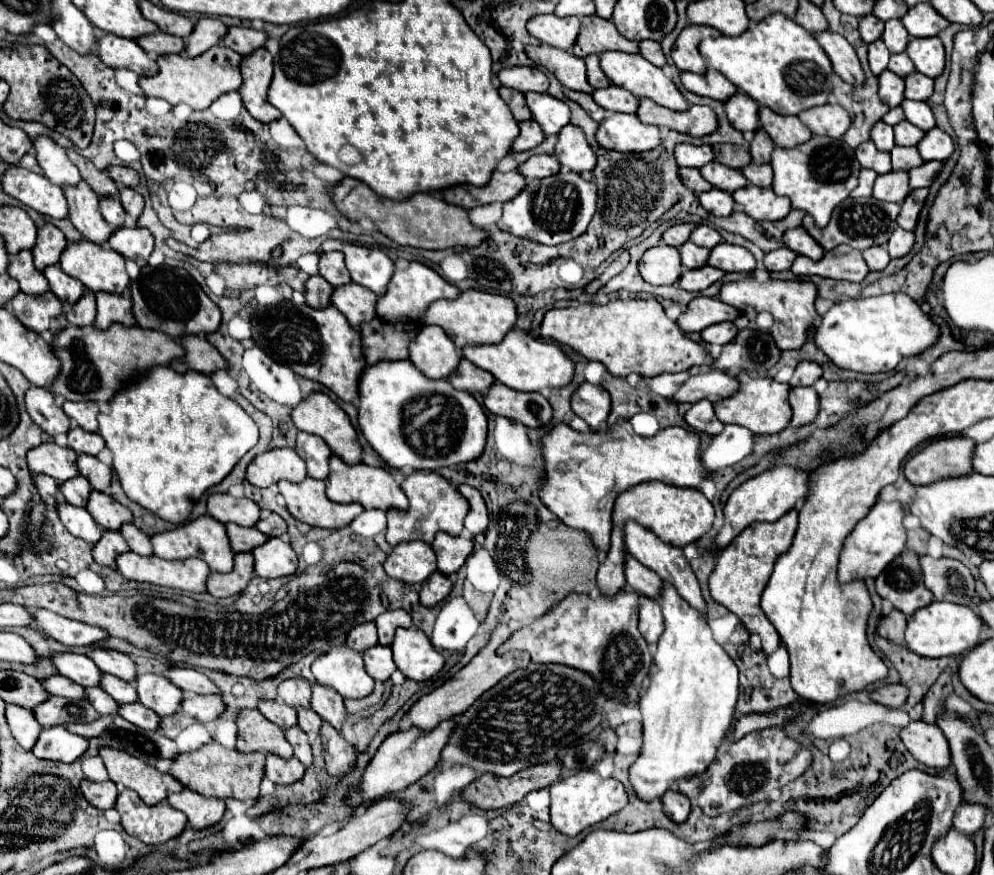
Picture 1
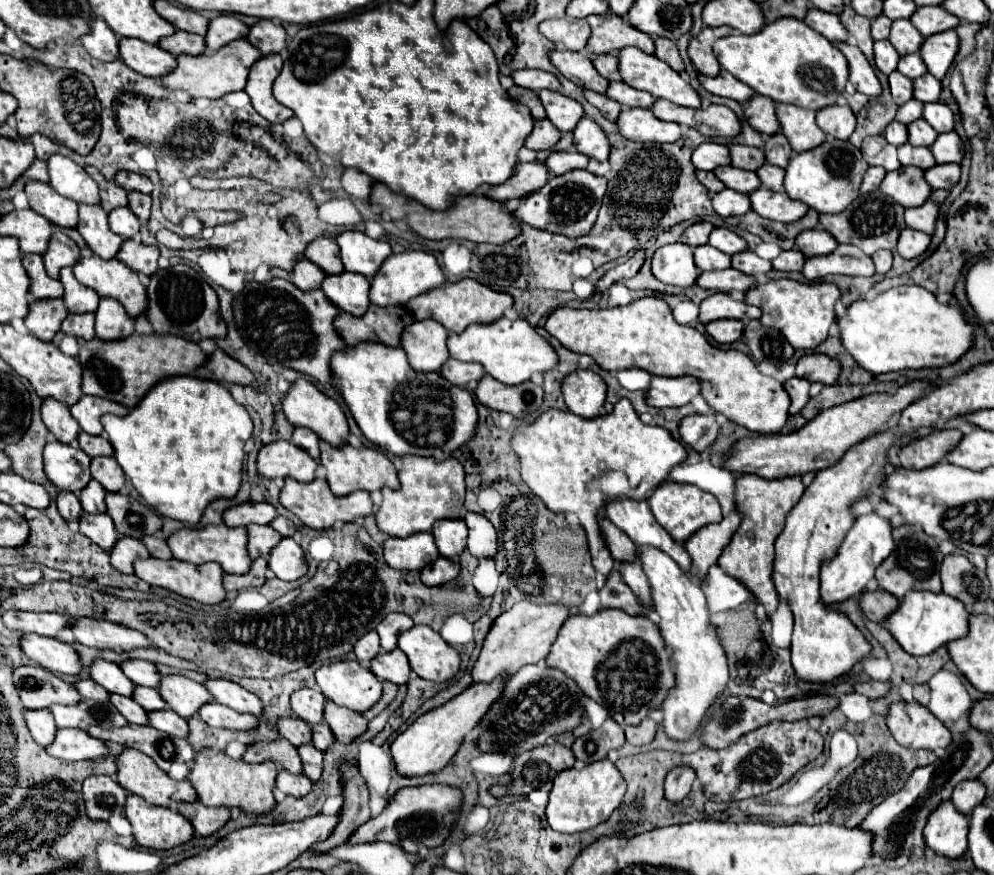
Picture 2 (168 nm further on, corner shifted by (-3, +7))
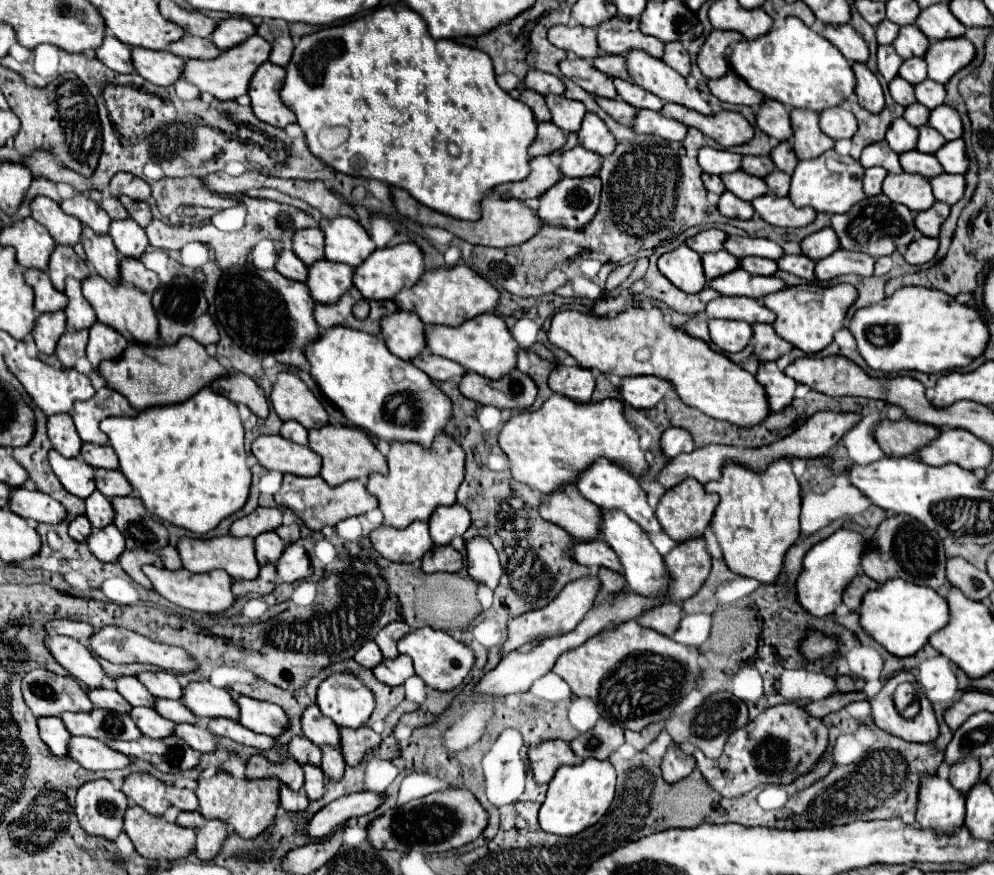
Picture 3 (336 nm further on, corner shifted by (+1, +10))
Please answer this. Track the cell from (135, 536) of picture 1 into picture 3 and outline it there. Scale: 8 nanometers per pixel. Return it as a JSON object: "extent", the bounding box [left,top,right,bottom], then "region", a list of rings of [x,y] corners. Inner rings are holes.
{"extent":[158,545,182,571],"region":[[[168,545],[168,547],[160,549],[158,555],[160,555],[160,559],[162,559],[162,563],[164,563],[166,569],[170,569],[170,571],[178,571],[178,569],[182,569],[182,559],[180,559],[176,547]]]}

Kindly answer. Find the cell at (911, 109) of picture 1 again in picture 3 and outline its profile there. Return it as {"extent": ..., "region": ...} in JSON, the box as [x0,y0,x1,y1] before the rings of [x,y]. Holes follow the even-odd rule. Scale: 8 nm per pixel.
{"extent":[928,105,964,141],"region":[[[940,105],[940,107],[932,109],[928,123],[936,131],[940,131],[946,141],[954,141],[954,139],[962,137],[962,131],[964,131],[962,129],[962,119],[960,119],[958,111],[948,107],[948,105]]]}

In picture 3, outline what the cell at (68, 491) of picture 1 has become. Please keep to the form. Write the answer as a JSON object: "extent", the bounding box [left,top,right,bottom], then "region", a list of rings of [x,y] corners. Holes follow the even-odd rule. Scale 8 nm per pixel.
{"extent":[86,491,114,527],"region":[[[94,491],[86,499],[86,517],[92,527],[106,527],[108,523],[114,523],[114,507],[104,495],[100,495],[100,491]]]}

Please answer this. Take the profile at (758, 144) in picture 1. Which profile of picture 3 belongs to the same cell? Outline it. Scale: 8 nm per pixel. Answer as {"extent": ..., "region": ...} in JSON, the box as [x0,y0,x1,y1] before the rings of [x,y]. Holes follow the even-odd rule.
{"extent":[770,141,798,175],"region":[[[782,141],[778,143],[772,153],[770,153],[772,161],[776,163],[776,167],[788,175],[792,175],[792,171],[796,169],[796,163],[798,163],[798,157],[794,159],[794,151],[792,151],[792,143],[790,141]]]}

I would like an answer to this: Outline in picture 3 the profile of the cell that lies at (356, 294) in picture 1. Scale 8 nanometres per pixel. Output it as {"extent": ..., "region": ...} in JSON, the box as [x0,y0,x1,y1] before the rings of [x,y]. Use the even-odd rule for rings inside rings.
{"extent":[306,259,354,303],"region":[[[320,259],[308,265],[306,285],[314,301],[336,303],[340,295],[344,295],[348,287],[352,287],[352,275],[354,275],[354,269],[344,263],[332,263],[332,261]]]}

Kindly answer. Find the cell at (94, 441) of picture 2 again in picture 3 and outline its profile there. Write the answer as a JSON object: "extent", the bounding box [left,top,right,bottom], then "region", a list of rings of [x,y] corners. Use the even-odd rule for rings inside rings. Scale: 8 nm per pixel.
{"extent":[82,443,118,469],"region":[[[84,443],[84,445],[82,445],[82,457],[84,457],[84,461],[86,461],[90,467],[94,467],[94,469],[118,469],[116,453],[112,451],[110,445]]]}

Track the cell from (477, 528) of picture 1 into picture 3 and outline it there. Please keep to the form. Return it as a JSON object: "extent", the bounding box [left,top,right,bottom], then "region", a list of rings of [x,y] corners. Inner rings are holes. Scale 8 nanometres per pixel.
{"extent":[466,537,502,591],"region":[[[476,537],[466,543],[466,551],[468,551],[468,575],[478,585],[486,585],[494,591],[502,577],[502,567],[496,549],[486,539]]]}

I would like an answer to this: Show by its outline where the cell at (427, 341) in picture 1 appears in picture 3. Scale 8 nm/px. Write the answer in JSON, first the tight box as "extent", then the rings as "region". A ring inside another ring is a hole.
{"extent":[380,311,426,361],"region":[[[396,311],[382,319],[380,337],[392,355],[410,361],[426,349],[424,341],[424,323],[420,317],[408,311]]]}

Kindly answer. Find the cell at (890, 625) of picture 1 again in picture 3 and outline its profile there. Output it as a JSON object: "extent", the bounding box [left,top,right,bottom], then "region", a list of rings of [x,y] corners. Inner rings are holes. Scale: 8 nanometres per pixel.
{"extent":[842,573,878,611],"region":[[[860,573],[860,575],[856,575],[856,577],[848,583],[848,587],[844,589],[842,601],[844,601],[844,605],[846,605],[850,611],[856,611],[856,609],[860,607],[862,595],[864,595],[866,591],[870,591],[870,589],[876,589],[876,587],[878,587],[876,581],[868,579],[868,575]]]}

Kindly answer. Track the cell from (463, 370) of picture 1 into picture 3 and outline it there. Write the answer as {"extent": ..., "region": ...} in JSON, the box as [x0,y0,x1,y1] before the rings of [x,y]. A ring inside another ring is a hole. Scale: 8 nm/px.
{"extent":[410,351,466,381],"region":[[[424,351],[422,355],[418,355],[410,363],[414,367],[420,367],[434,381],[448,381],[448,379],[456,379],[458,381],[466,373],[464,367],[460,367],[458,363],[450,363],[448,359],[442,359],[438,355],[428,353],[428,351]]]}

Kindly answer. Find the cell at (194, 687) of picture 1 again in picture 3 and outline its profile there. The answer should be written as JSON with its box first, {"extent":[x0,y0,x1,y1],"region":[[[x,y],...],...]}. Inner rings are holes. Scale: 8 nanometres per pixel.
{"extent":[236,697,288,739],"region":[[[236,697],[240,707],[240,723],[256,733],[270,735],[278,739],[288,729],[288,715],[282,711],[282,707],[266,701],[256,701],[250,697]]]}

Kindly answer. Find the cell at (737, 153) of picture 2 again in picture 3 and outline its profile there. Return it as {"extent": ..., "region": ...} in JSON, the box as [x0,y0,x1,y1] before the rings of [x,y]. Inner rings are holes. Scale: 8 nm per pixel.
{"extent":[742,155,776,177],"region":[[[746,155],[746,157],[742,157],[742,169],[754,177],[766,177],[776,169],[776,165],[772,163],[772,159],[768,155],[760,155],[760,157]]]}

